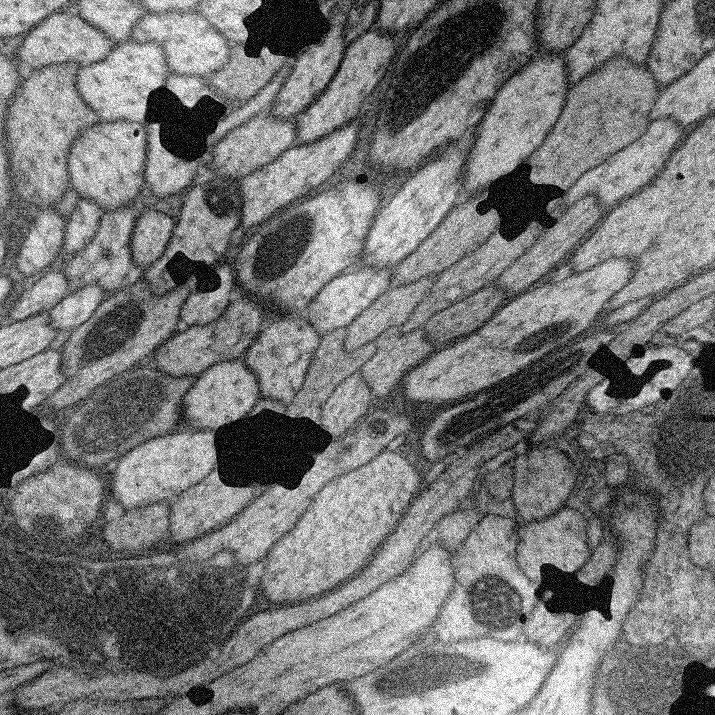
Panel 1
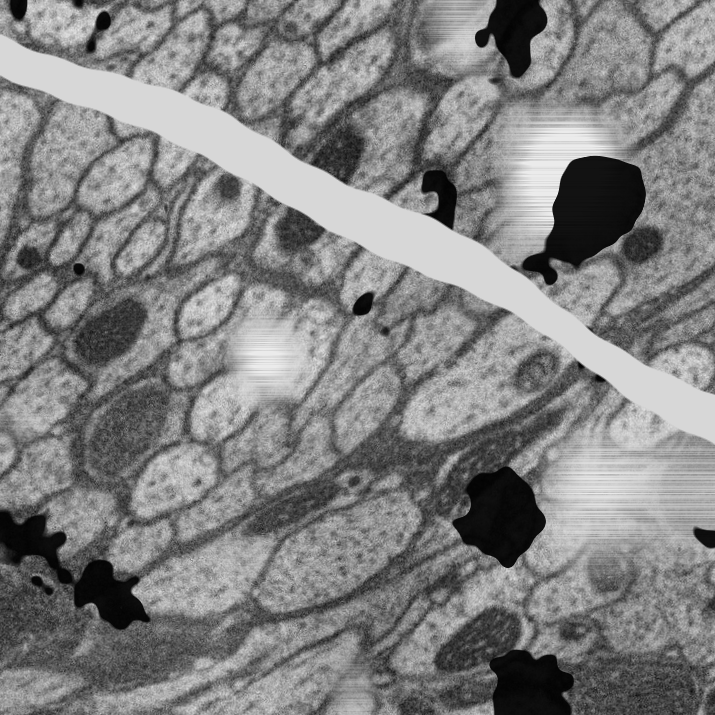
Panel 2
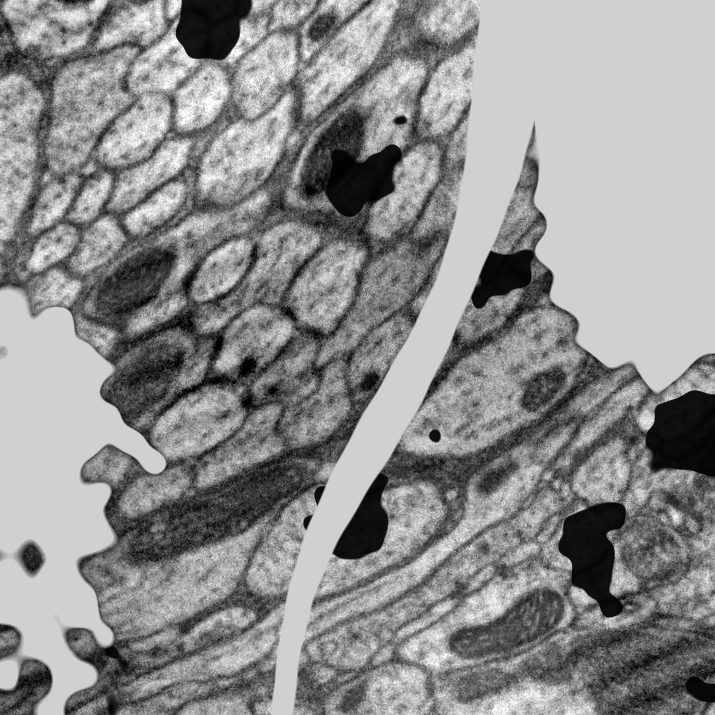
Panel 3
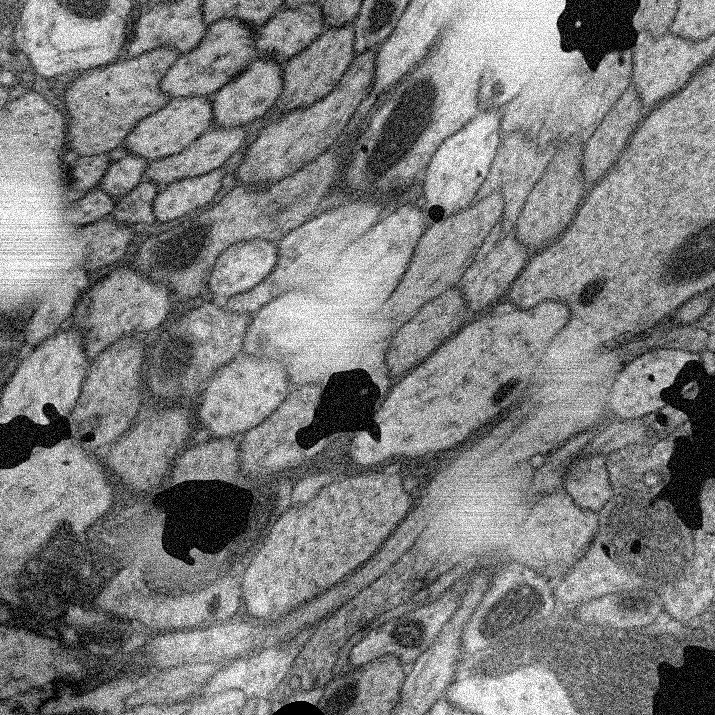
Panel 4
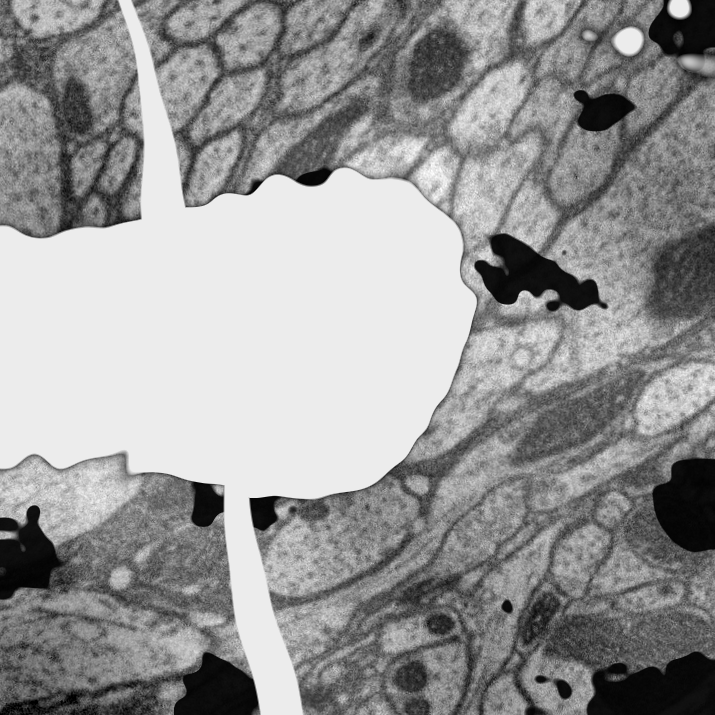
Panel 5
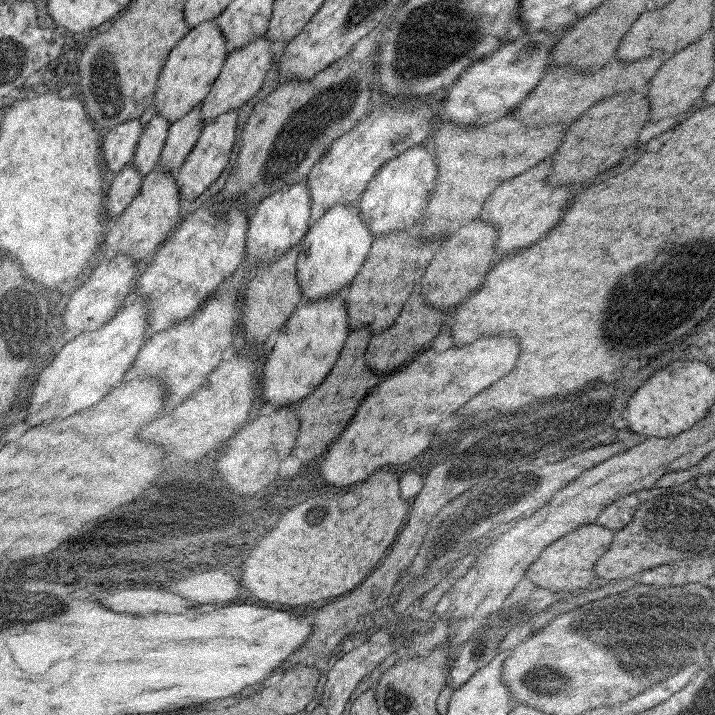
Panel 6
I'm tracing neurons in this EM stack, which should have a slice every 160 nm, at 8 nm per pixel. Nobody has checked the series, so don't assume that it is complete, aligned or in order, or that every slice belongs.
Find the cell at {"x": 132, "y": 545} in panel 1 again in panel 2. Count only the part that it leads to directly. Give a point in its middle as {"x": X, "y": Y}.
{"x": 131, "y": 551}

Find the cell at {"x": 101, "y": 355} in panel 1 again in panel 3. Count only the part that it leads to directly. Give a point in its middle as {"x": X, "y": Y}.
{"x": 143, "y": 289}

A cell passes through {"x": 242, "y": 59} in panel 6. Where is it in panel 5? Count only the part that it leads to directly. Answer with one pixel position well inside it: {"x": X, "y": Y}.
{"x": 236, "y": 95}

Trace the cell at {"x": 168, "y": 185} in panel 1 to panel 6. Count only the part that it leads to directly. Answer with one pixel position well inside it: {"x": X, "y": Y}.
{"x": 247, "y": 18}

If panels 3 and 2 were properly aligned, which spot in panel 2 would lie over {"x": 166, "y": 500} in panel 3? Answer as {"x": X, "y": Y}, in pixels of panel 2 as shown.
{"x": 172, "y": 528}

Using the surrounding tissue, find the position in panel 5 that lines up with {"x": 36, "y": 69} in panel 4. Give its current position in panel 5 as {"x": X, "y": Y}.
{"x": 20, "y": 37}

